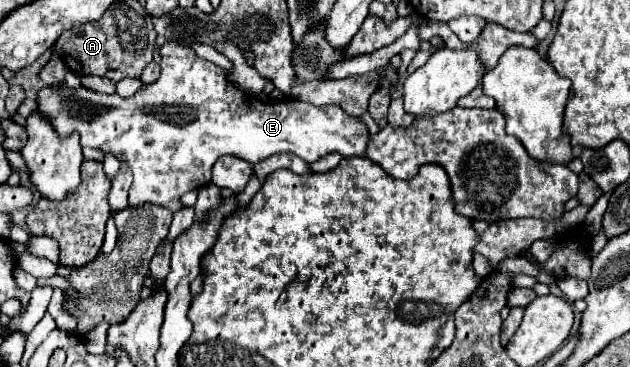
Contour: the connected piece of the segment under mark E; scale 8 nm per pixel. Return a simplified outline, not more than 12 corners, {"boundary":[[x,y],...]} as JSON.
{"boundary":[[188,44],[134,96],[48,86],[36,112],[180,210],[220,156],[362,156],[340,106],[262,102]]}

